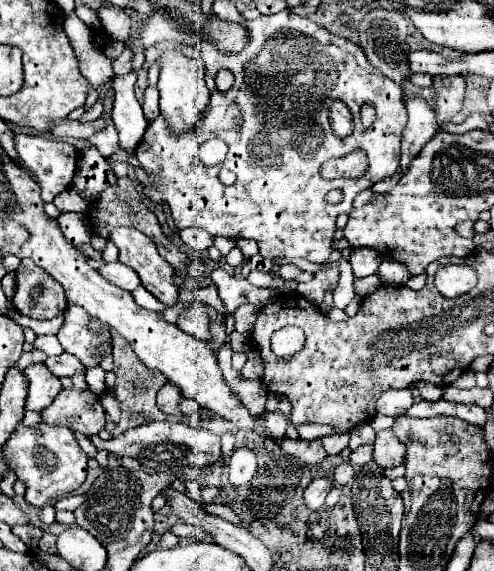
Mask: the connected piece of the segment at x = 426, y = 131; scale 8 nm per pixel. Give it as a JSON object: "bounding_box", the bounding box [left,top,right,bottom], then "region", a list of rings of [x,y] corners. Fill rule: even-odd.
{"bounding_box":[400,98,438,172],"region":[[[406,98],[408,108],[408,124],[402,134],[402,160],[400,170],[406,172],[410,162],[418,156],[424,144],[438,132],[434,112],[428,102],[422,98]]]}

